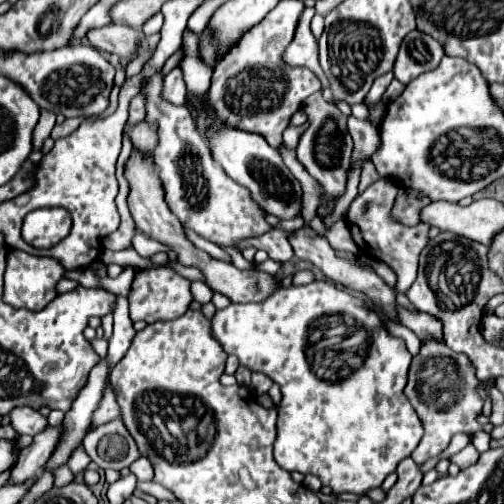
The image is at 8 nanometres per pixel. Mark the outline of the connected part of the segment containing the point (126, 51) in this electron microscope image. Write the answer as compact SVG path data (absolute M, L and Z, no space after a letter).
M107 25L101 29L91 29L87 33L89 43L105 53L113 53L119 57L131 57L137 53L137 41L141 41L143 31L131 29L127 25Z

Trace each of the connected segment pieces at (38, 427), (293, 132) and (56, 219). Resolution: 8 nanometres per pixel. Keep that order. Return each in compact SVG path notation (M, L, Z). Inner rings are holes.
M17 407L11 411L11 425L19 435L37 435L47 427L47 417L31 407Z
M301 125L299 127L289 126L283 132L283 143L288 149L296 149L299 137L303 134L303 131L307 129L307 125Z
M43 207L25 215L23 239L37 247L49 249L65 239L71 231L69 211L63 207Z

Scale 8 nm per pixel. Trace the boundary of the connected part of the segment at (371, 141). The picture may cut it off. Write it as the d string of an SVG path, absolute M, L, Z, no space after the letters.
M353 115L349 117L349 133L353 137L355 143L355 151L353 151L353 161L363 157L371 157L371 153L377 149L379 145L379 131L361 119L355 119Z

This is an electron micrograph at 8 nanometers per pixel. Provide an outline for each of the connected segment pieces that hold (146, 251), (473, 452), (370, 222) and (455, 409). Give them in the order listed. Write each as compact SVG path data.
M137 231L137 235L135 235L135 239L133 239L133 247L135 247L135 251L137 251L141 257L151 257L151 255L155 255L155 253L159 253L159 251L165 251L165 247L163 247L161 243L157 243L157 241L141 235L139 231Z
M469 443L463 451L459 451L457 455L453 455L453 457L451 457L451 463L459 465L459 469L465 469L465 467L473 465L477 459L479 459L479 451Z
M379 179L373 185L365 189L363 195L359 195L347 213L347 225L353 235L353 241L371 257L387 263L395 273L397 273L396 290L398 293L405 294L413 279L417 277L417 263L419 263L419 253L427 245L427 233L429 225L417 225L417 227L405 227L397 225L391 219L391 207L397 197L397 185L387 179Z
M435 339L425 341L419 355L413 357L409 369L409 383L405 387L405 393L425 429L421 443L411 455L413 461L417 461L417 465L425 463L431 457L437 457L443 449L447 449L455 433L469 435L481 429L481 425L475 421L475 417L483 409L483 399L475 393L477 385L479 379L475 377L475 371L469 365L469 359L465 355L451 351L447 345L437 343Z

